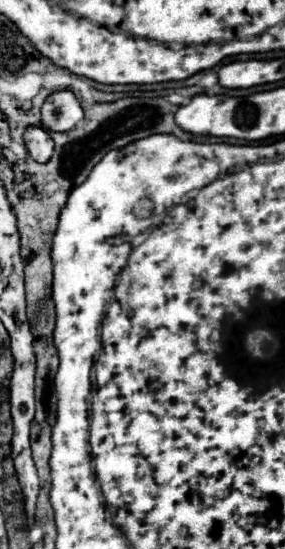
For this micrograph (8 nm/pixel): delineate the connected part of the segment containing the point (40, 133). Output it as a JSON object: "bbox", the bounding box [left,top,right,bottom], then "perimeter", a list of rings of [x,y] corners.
{"bbox":[23,125,53,163],"perimeter":[[[31,125],[25,129],[23,137],[25,137],[25,147],[35,161],[45,163],[53,155],[53,139],[43,127]]]}

